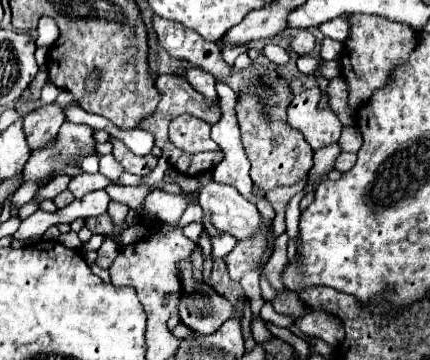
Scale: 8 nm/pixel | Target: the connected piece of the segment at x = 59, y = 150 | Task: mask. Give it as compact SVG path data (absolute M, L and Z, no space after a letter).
M66 120L60 126L58 140L54 140L54 144L46 144L46 148L32 152L22 172L24 182L16 192L26 192L26 196L34 198L46 180L68 168L66 160L70 160L70 156L86 156L86 152L96 152L94 128Z

